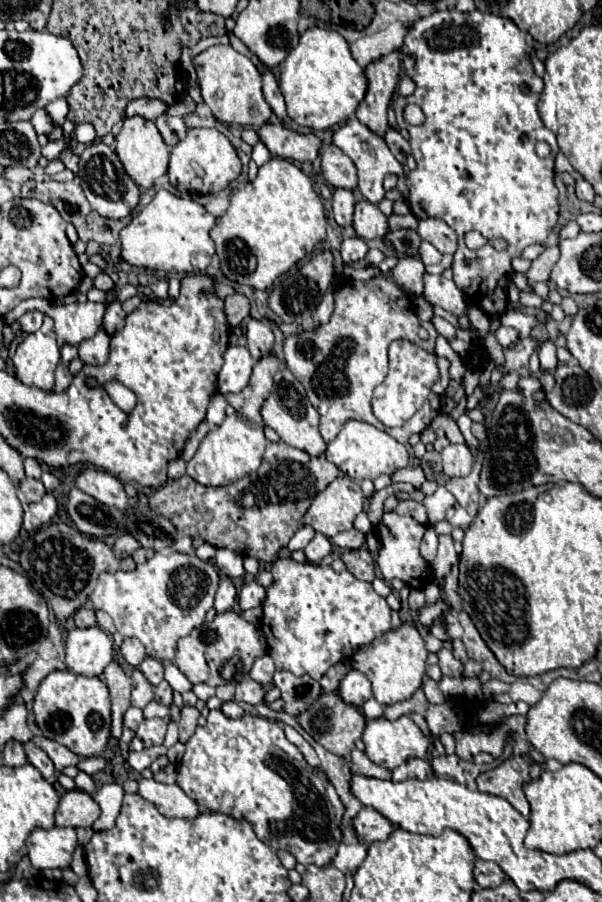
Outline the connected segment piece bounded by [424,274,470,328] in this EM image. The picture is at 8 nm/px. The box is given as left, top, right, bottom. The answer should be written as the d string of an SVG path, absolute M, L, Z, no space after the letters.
M424 274L424 298L430 304L440 306L440 308L452 312L454 316L458 316L460 328L470 328L470 322L464 318L464 310L466 310L464 294L456 288L456 284L452 280L446 280L444 276Z

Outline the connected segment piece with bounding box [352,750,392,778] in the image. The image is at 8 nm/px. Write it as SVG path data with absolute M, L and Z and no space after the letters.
M354 750L354 752L352 752L352 762L354 762L354 770L356 770L358 774L376 776L376 778L390 778L390 776L392 776L392 770L374 764L374 762L372 762L364 752L360 752L360 750Z

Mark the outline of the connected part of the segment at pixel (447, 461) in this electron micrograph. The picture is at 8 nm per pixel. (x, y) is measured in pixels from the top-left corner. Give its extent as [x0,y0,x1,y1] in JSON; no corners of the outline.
[440,444,472,478]

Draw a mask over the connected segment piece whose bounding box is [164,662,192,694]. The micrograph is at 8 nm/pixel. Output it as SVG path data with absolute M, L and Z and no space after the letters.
M166 662L164 664L164 680L170 684L170 688L174 692L188 692L192 690L192 684L188 682L188 678L178 670L178 666L174 666L172 662Z

